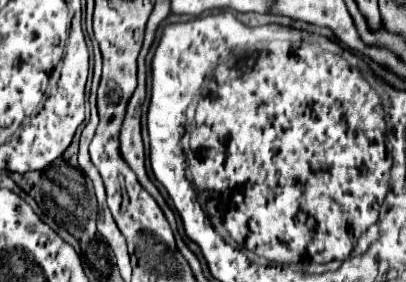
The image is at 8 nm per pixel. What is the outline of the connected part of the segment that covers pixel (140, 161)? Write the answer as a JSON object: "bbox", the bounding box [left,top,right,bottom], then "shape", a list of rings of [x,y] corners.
{"bbox":[120,56,168,206],"shape":[[[140,56],[138,58],[138,86],[128,100],[124,122],[120,128],[120,156],[134,170],[138,182],[158,202],[158,206],[168,206],[166,200],[156,190],[156,186],[152,184],[152,180],[148,178],[146,168],[144,168],[144,144],[140,136],[140,114],[142,114],[140,106],[144,98],[146,98],[146,56]]]}

